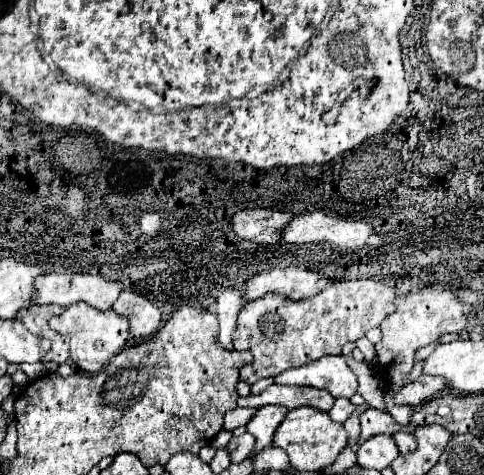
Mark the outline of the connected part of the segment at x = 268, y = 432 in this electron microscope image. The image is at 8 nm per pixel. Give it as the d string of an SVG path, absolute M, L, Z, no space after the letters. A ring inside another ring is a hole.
M262 407L248 421L246 429L248 433L252 433L255 437L254 449L256 453L272 443L278 421L284 419L286 411L288 411L286 407ZM270 419L272 419L272 423L270 423Z

